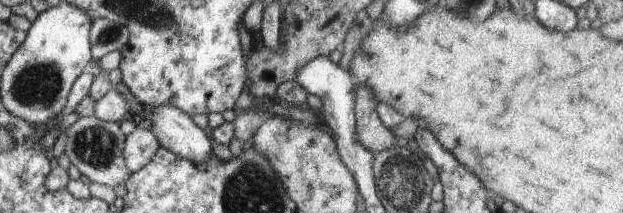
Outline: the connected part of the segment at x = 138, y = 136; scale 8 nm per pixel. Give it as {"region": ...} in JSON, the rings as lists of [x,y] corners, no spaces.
{"region":[[[135,129],[133,133],[126,136],[123,147],[123,159],[127,169],[131,169],[131,173],[136,173],[155,157],[159,149],[161,143],[151,129]]]}

